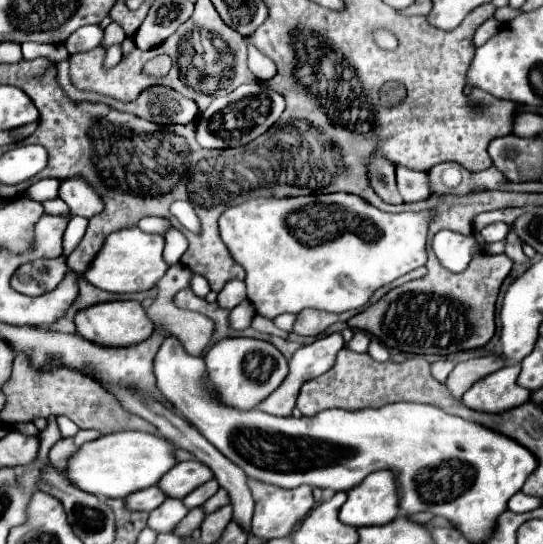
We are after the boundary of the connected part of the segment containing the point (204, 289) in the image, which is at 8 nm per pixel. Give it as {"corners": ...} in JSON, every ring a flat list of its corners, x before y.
{"corners":[[194,273,192,279,190,279,190,289,198,295,198,297,206,297,210,293,210,285,206,279,202,279,202,275]]}

